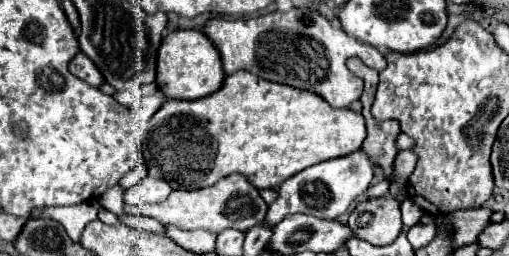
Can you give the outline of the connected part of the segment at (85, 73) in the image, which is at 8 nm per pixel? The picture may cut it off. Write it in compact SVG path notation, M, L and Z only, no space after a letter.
M78 54L72 62L70 62L70 72L74 76L78 76L80 80L88 82L90 86L100 86L104 84L104 76L100 74L100 70L94 66L94 62L90 62L90 58L86 58L86 54Z

